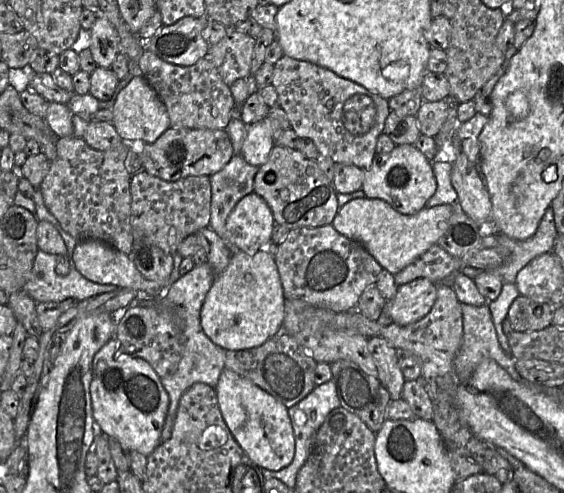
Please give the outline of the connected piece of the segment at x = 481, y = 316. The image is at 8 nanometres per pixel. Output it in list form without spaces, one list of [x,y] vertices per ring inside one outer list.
[[[461,303],[461,307],[463,314],[463,339],[460,349],[454,359],[454,369],[458,375],[462,378],[468,377],[481,361],[489,358],[494,360],[514,380],[518,382],[527,382],[521,378],[515,368],[517,359],[506,353],[501,347],[488,305],[472,306]]]

